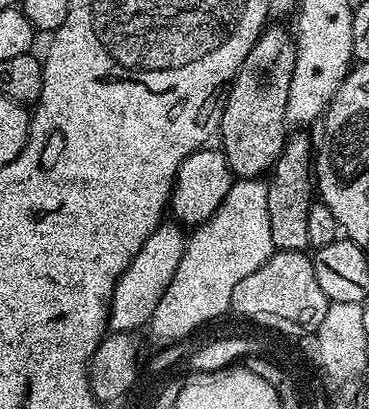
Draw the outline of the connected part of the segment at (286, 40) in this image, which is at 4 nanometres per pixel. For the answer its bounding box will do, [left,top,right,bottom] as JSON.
[219,28,297,179]

